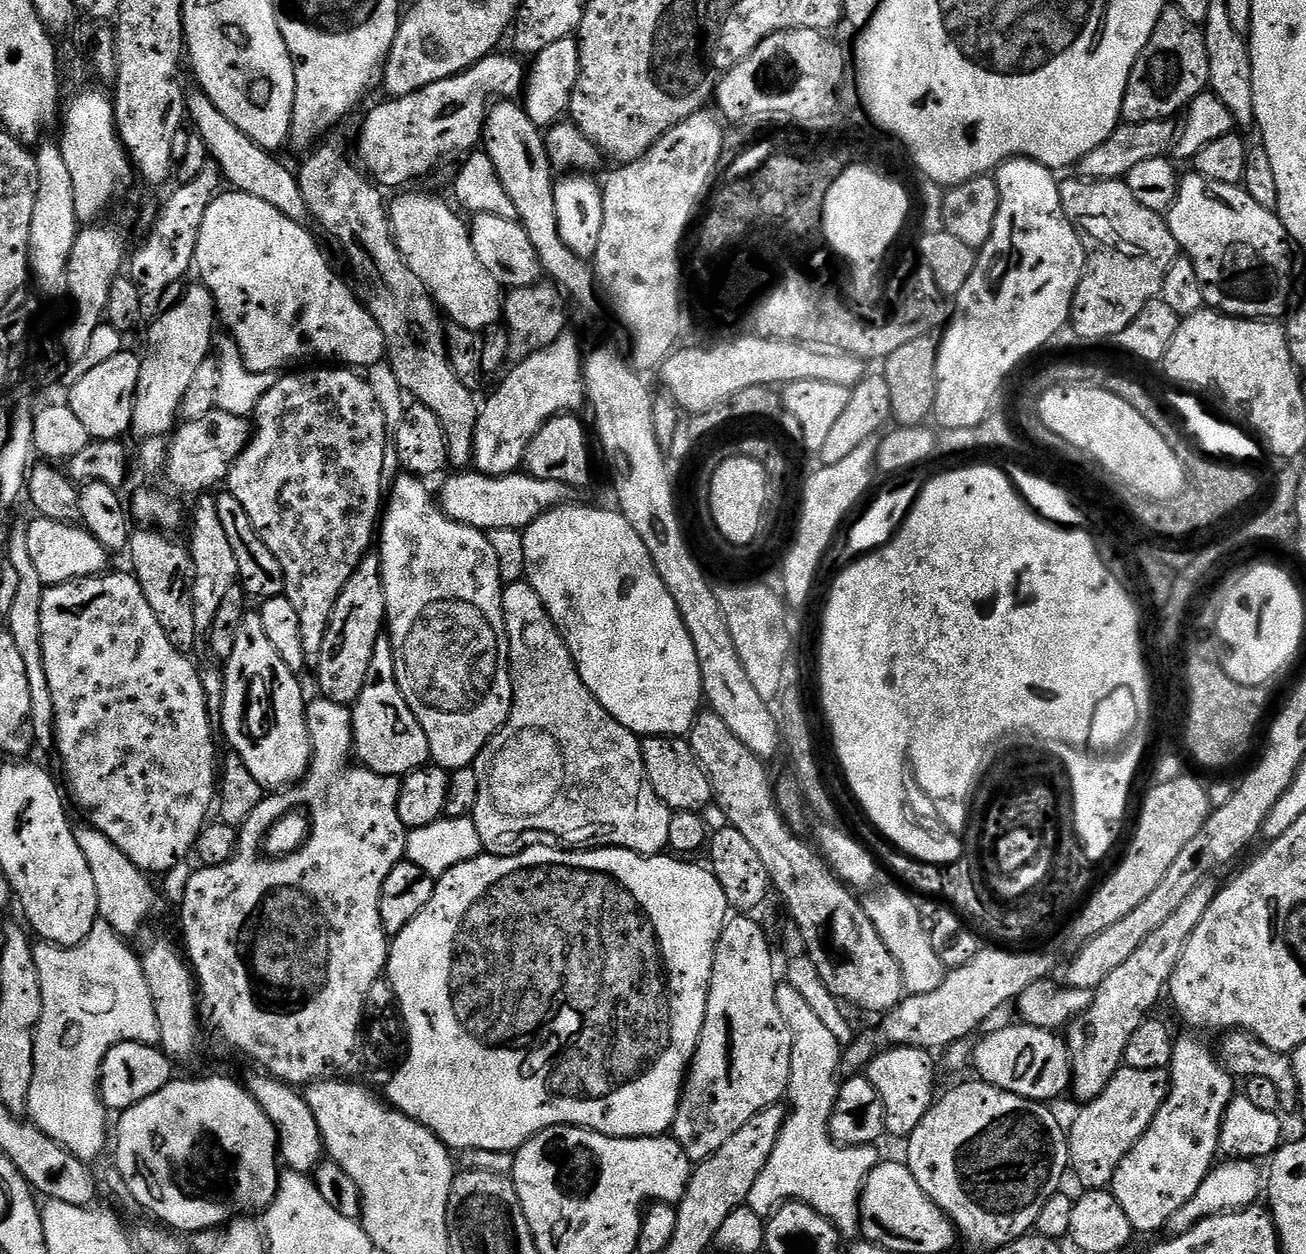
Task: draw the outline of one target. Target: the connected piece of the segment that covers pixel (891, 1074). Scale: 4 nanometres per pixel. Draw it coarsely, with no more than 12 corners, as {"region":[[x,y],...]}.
{"region":[[926,1048],[877,1051],[866,1075],[885,1133],[907,1138],[937,1099]]}

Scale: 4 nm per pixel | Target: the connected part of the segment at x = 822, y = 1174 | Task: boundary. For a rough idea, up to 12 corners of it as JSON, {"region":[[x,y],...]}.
{"region":[[794,986],[778,1146],[747,1207],[808,1204],[859,1237],[860,1192],[881,1163],[828,1123],[842,1048]]}

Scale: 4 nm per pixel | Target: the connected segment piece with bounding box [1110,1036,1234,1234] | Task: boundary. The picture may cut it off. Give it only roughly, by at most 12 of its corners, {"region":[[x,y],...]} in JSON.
{"region":[[1192,1036],[1110,1191],[1164,1232],[1220,1151],[1234,1078]]}

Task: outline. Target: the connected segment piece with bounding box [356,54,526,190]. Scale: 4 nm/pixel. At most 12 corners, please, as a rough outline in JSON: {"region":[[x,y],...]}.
{"region":[[493,54],[364,116],[356,144],[381,189],[481,143],[525,65]]}

